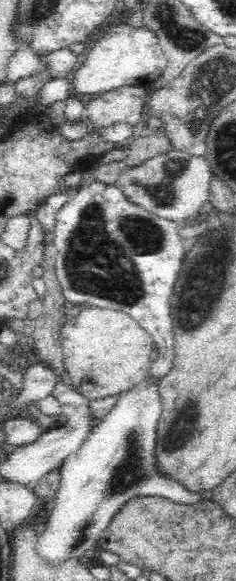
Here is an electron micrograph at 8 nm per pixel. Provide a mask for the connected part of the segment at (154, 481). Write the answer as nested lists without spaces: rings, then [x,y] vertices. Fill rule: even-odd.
[[[142,381],[133,389],[120,395],[117,403],[106,416],[96,422],[88,438],[80,448],[63,460],[58,468],[60,483],[58,491],[51,502],[50,514],[39,530],[34,552],[46,561],[46,564],[56,565],[68,559],[84,559],[86,550],[99,551],[98,539],[102,536],[110,521],[128,502],[138,497],[162,497],[178,504],[194,503],[201,500],[201,493],[186,489],[172,474],[159,470],[156,457],[157,424],[161,417],[163,404],[156,383]]]

